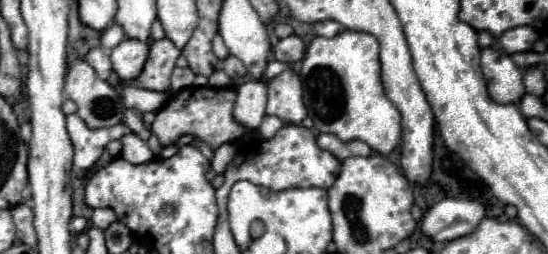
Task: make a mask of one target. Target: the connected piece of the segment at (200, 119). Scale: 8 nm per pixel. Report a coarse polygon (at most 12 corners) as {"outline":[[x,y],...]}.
{"outline":[[184,88],[156,112],[162,146],[192,134],[212,150],[250,128],[236,88]]}

